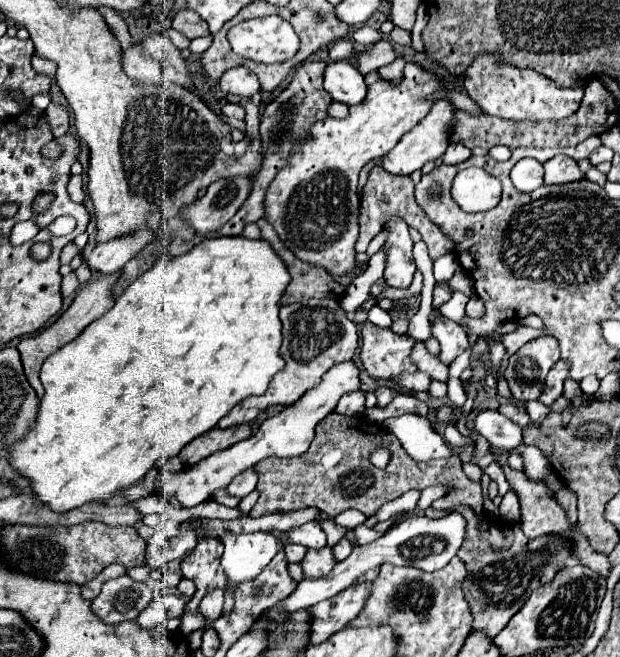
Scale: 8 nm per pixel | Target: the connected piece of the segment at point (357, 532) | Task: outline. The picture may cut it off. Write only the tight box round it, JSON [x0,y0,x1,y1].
[352,525,380,545]

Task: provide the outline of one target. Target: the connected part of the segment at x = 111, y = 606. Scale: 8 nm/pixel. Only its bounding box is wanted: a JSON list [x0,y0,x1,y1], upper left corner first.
[92,575,152,625]

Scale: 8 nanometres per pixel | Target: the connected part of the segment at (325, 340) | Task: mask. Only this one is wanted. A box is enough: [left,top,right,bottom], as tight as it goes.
[218,299,360,429]

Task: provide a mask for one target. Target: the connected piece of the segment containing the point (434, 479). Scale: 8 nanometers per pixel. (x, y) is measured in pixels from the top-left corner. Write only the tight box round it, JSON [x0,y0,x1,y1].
[248,413,484,522]

